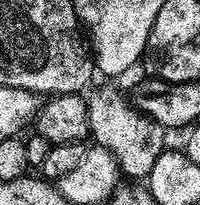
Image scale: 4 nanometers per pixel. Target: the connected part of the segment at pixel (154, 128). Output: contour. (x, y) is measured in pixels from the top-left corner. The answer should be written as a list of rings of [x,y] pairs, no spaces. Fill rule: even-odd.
[[[95,88],[88,93],[85,100],[92,143],[105,147],[114,156],[122,177],[132,178],[137,182],[144,181],[151,174],[151,166],[155,166],[159,154],[166,151],[166,129],[147,113],[141,112],[136,103],[132,99],[128,100],[119,89]]]

